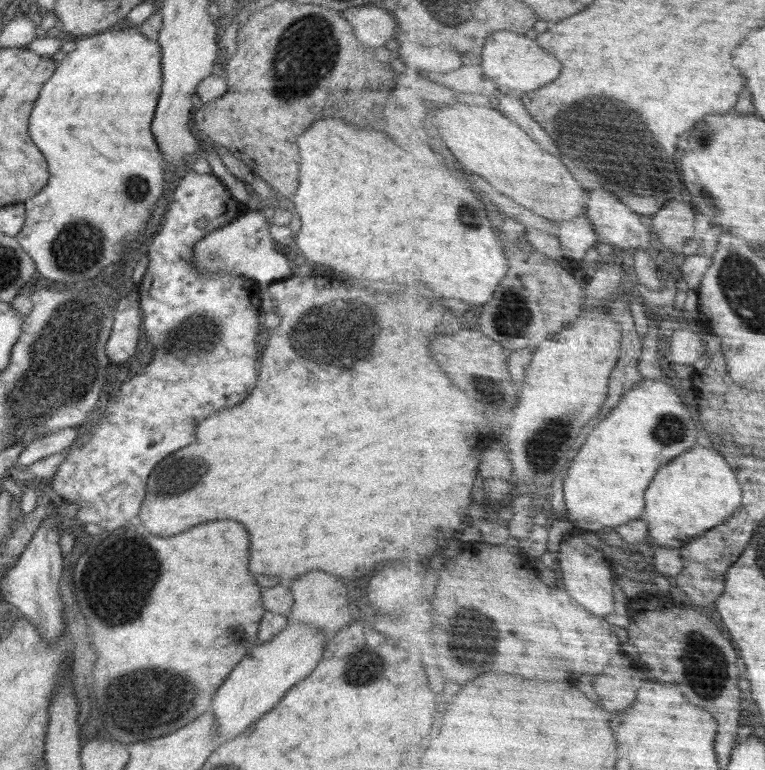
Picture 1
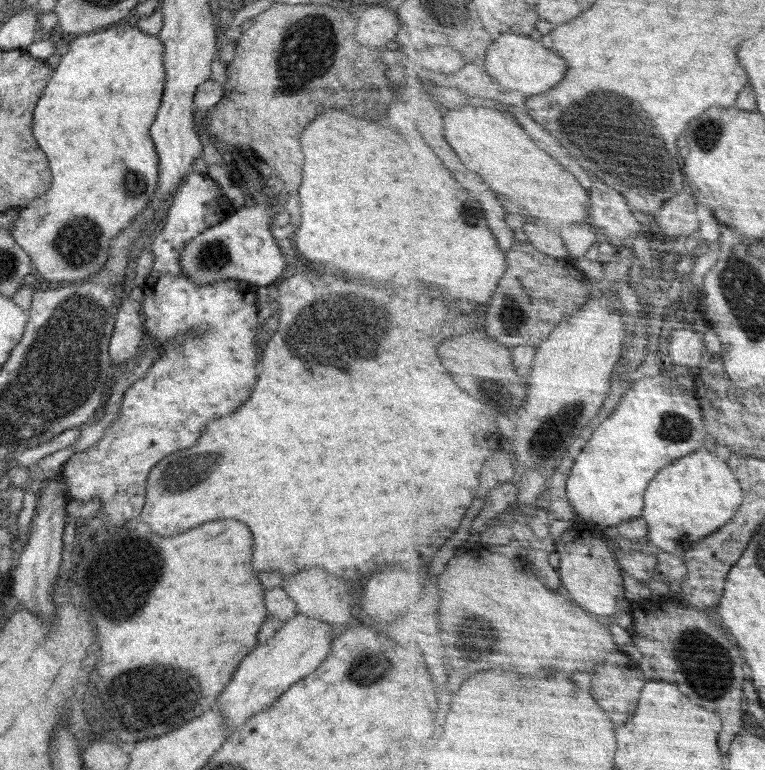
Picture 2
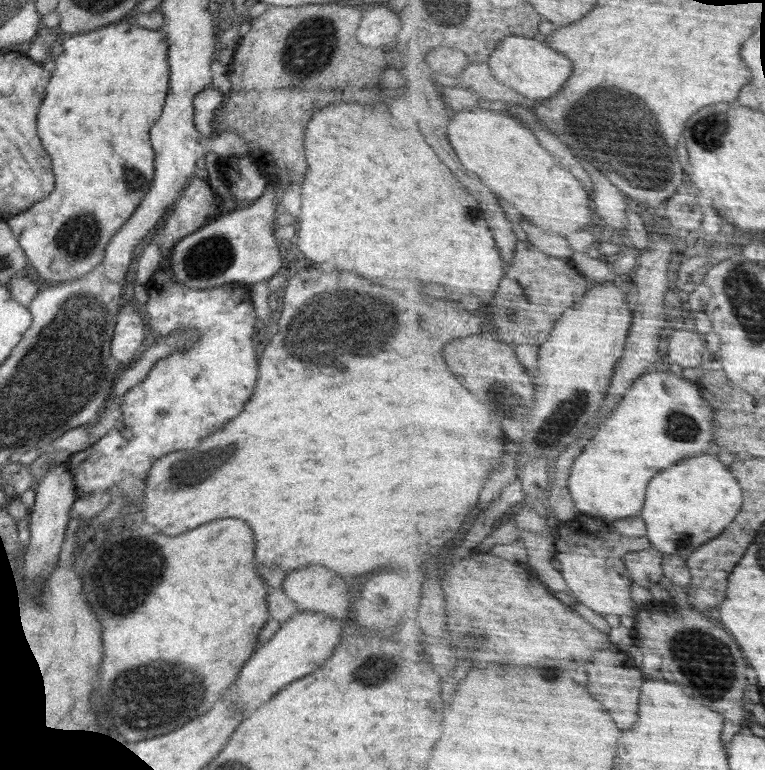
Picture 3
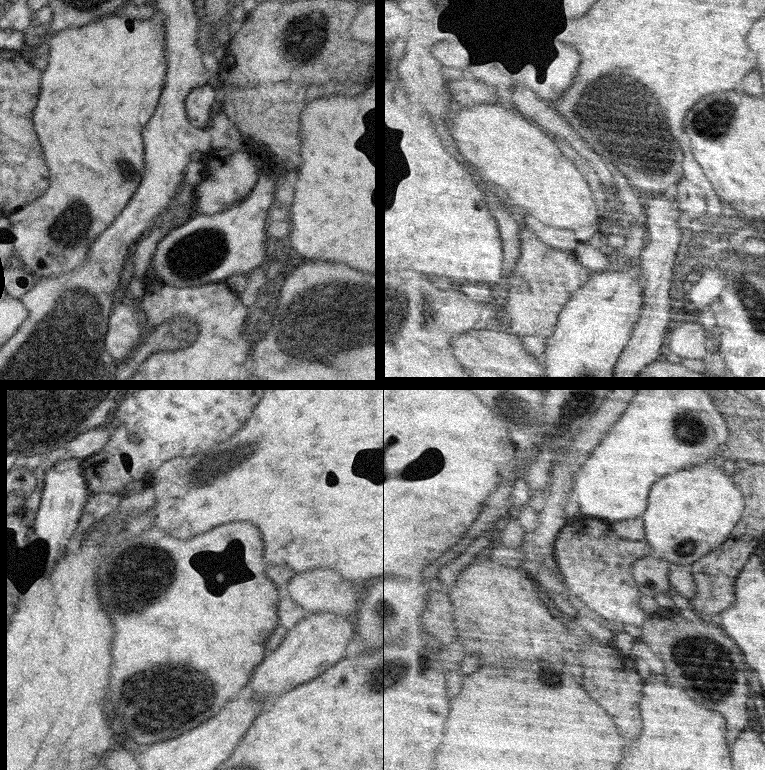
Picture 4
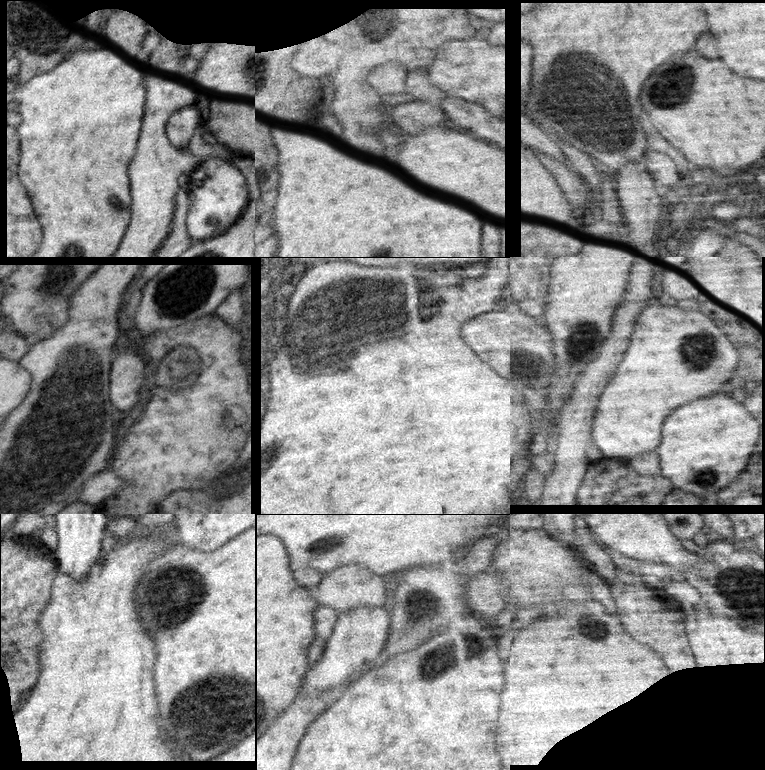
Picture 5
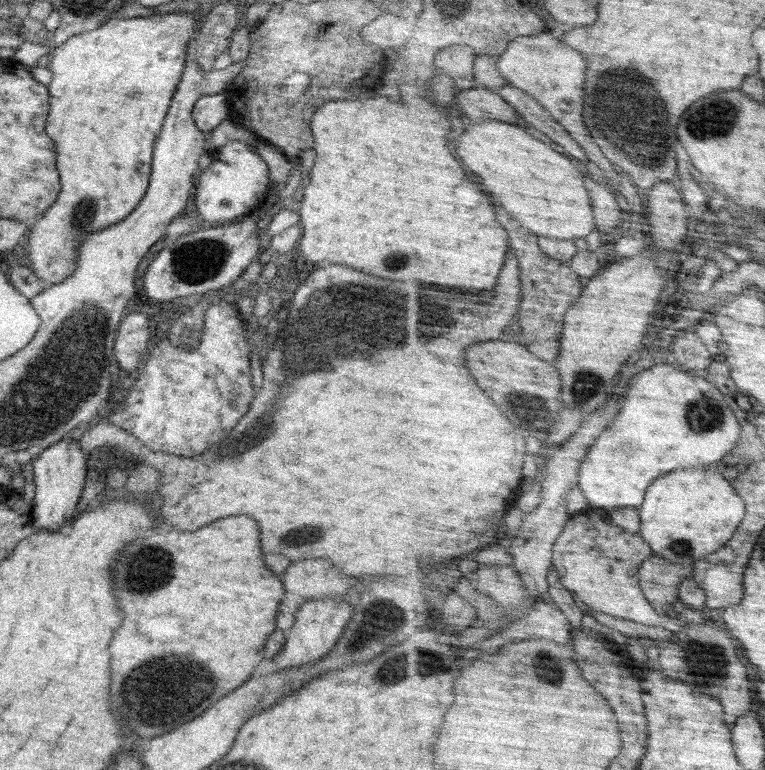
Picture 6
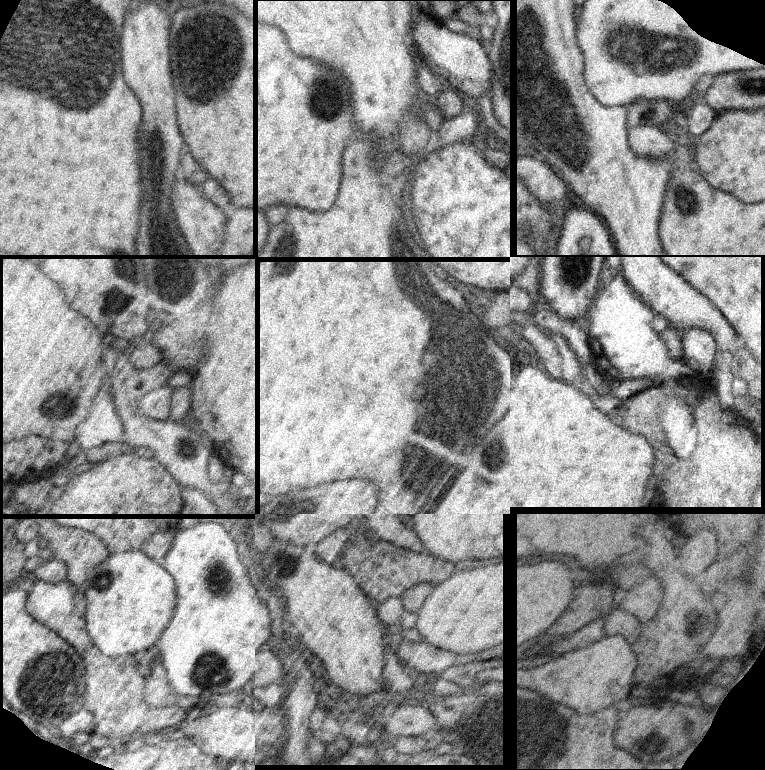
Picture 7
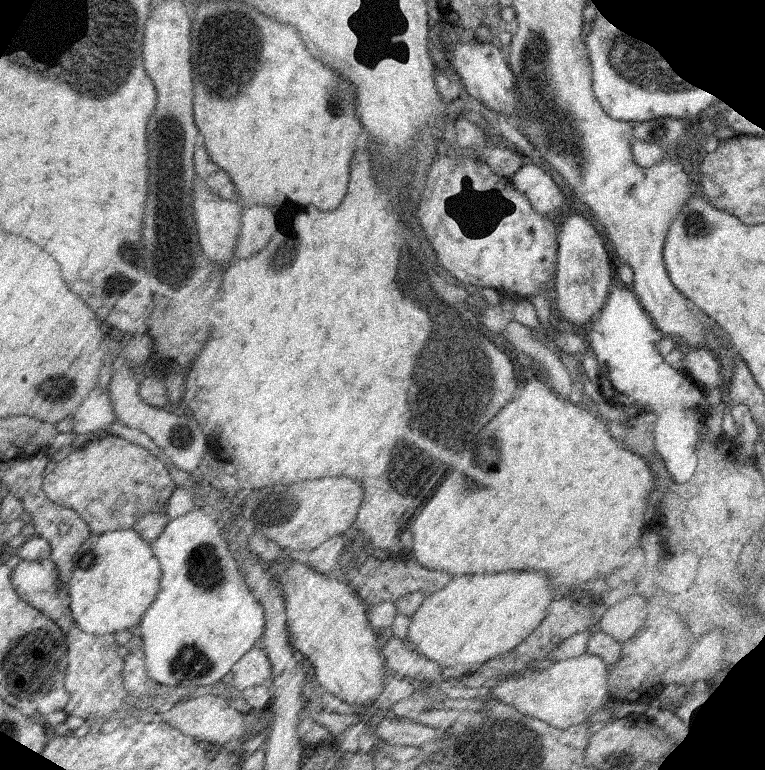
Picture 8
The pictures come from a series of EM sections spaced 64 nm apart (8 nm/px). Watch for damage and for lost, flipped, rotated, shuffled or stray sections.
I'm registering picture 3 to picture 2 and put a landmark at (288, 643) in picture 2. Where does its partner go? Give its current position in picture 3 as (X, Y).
(288, 643)

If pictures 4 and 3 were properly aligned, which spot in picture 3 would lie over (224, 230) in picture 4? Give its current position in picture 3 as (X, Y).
(232, 235)

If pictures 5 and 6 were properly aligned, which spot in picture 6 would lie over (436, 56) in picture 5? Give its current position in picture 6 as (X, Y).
(503, 48)

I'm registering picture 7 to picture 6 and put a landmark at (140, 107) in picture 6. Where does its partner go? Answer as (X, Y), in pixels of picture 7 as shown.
(736, 289)

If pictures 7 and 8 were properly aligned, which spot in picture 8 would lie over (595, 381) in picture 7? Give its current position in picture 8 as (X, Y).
(599, 399)

